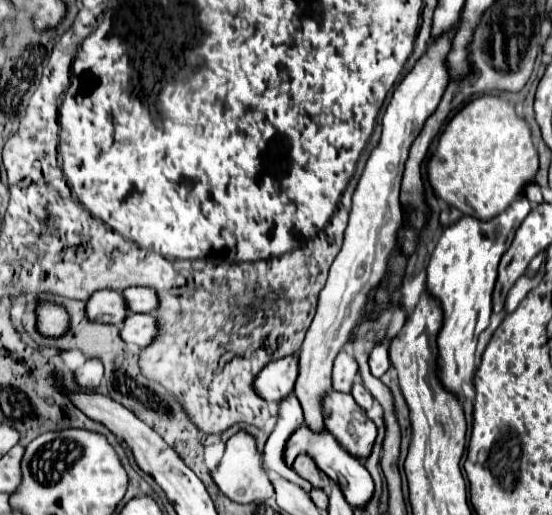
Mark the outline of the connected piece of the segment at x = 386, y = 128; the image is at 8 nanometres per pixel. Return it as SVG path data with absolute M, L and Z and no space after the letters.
M454 32L438 38L430 48L426 48L424 56L416 62L410 74L400 82L394 90L390 104L384 112L382 120L382 138L374 152L370 154L364 174L354 192L354 204L350 210L350 222L344 234L344 244L340 254L330 266L326 286L320 292L318 312L310 324L306 340L300 348L300 372L294 386L294 394L304 412L304 426L312 432L320 434L326 430L324 426L324 396L332 392L332 366L338 352L350 342L358 320L366 314L370 292L376 290L378 282L386 272L386 262L390 252L394 250L396 232L402 224L402 208L398 202L400 184L404 166L408 160L408 152L416 136L420 134L424 122L436 110L446 84L446 54L450 50L450 40Z

